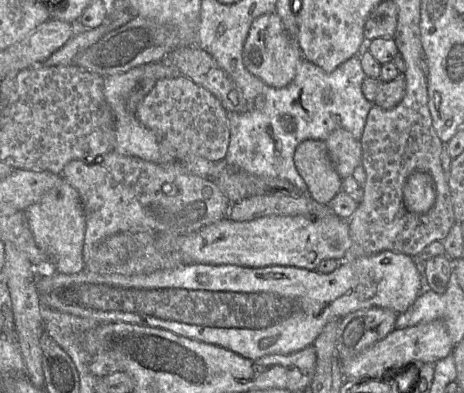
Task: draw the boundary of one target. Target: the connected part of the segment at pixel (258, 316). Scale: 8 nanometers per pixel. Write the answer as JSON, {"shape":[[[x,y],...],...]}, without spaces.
{"shape":[[[381,251],[351,262],[340,262],[331,273],[319,273],[294,266],[245,267],[238,265],[187,264],[149,274],[125,276],[100,274],[83,269],[76,274],[54,270],[35,273],[40,303],[74,316],[98,323],[127,322],[167,329],[191,339],[231,350],[245,358],[270,354],[290,354],[311,346],[327,323],[341,320],[349,313],[372,307],[405,312],[422,292],[422,279],[413,257]]]}

